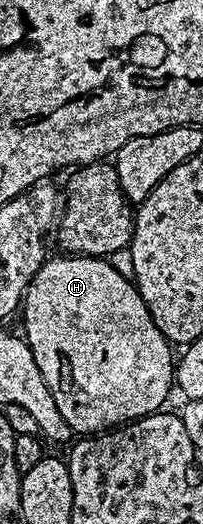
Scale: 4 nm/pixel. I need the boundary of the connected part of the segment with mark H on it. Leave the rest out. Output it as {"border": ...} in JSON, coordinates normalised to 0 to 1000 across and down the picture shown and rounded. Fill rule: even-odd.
{"border":[[[281,485],[281,490],[227,494],[202,513],[172,521],[143,552],[123,557],[113,597],[123,595],[123,634],[113,647],[138,656],[192,706],[212,714],[212,729],[251,744],[251,760],[271,760],[271,775],[291,775],[291,790],[379,828],[473,828],[552,821],[640,802],[685,802],[700,794],[734,794],[798,777],[793,771],[833,756],[833,739],[862,733],[862,672],[813,639],[764,622],[704,569],[675,559],[675,544],[650,534],[606,531],[586,517],[552,511],[542,498],[473,489],[350,489]]]}

